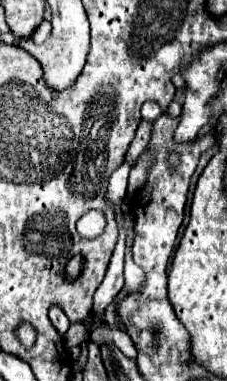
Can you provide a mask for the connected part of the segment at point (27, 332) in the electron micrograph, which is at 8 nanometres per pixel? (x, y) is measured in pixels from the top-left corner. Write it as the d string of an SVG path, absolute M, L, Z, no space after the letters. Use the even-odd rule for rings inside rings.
M21 324L21 326L17 328L17 336L19 336L21 344L27 346L27 348L31 348L31 346L35 344L35 330L33 330L29 324Z

